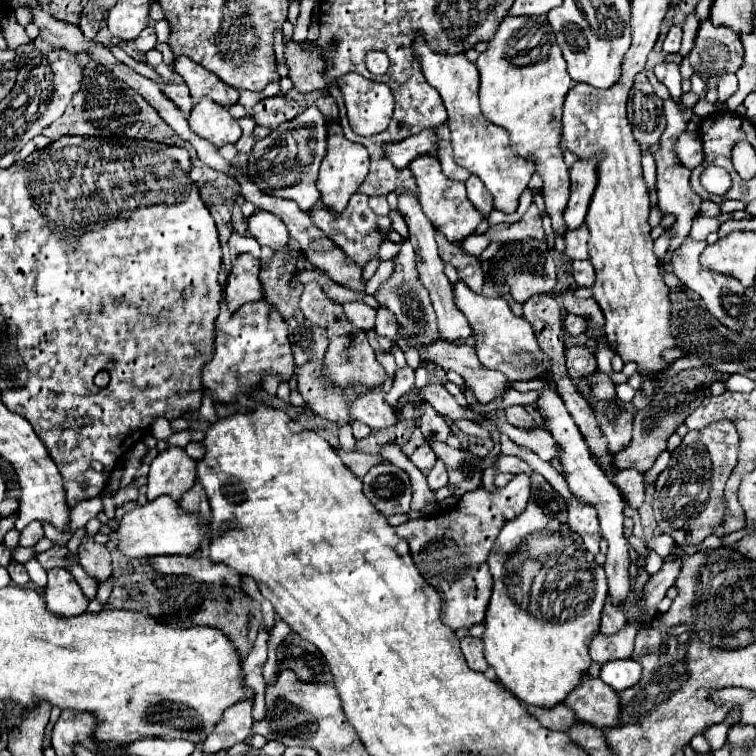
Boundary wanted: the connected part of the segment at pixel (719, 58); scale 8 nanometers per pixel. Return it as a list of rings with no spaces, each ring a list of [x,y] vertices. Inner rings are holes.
[[[711,21],[701,23],[689,61],[695,73],[699,73],[703,81],[709,85],[705,99],[725,109],[725,105],[721,105],[715,97],[715,87],[717,79],[723,73],[737,71],[741,67],[743,45],[739,35],[733,33],[729,27],[715,27]]]

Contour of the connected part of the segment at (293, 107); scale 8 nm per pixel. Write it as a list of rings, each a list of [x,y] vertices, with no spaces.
[[[267,97],[255,105],[253,117],[257,125],[277,129],[281,123],[291,121],[299,115],[299,105],[297,101],[289,97]]]

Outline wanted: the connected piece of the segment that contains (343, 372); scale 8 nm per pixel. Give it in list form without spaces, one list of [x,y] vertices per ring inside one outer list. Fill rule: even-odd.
[[[317,281],[305,285],[305,291],[301,295],[301,311],[309,321],[315,321],[317,325],[321,325],[329,331],[331,343],[329,343],[329,351],[325,355],[325,377],[327,377],[327,381],[331,381],[339,387],[347,387],[347,385],[355,385],[355,383],[375,387],[375,385],[381,385],[385,381],[385,371],[377,363],[375,353],[373,353],[365,333],[347,321],[343,307],[337,305],[335,301],[331,301]]]

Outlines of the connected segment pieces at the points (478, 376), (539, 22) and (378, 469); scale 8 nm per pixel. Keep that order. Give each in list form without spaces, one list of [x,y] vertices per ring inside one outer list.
[[[409,337],[409,343],[417,347],[423,357],[429,357],[445,371],[459,373],[467,387],[475,391],[479,403],[491,403],[495,397],[503,397],[509,389],[513,389],[513,383],[503,373],[485,369],[481,365],[473,345],[457,347],[449,345],[447,341],[437,341],[431,347],[425,347],[415,337]]]
[[[505,17],[499,25],[495,37],[487,43],[487,51],[479,55],[477,69],[481,73],[481,111],[483,115],[507,129],[511,135],[511,149],[517,155],[523,155],[525,159],[533,157],[539,177],[543,179],[543,199],[547,215],[553,221],[553,231],[561,237],[565,237],[565,223],[561,221],[565,213],[565,203],[569,201],[569,173],[567,165],[563,161],[563,149],[561,149],[561,113],[563,113],[563,101],[567,91],[571,89],[571,77],[567,75],[565,59],[561,55],[561,49],[557,47],[557,41],[553,37],[553,27],[549,25],[547,17]]]
[[[381,463],[371,467],[371,471],[363,479],[363,493],[383,517],[409,511],[409,477],[395,465]]]

